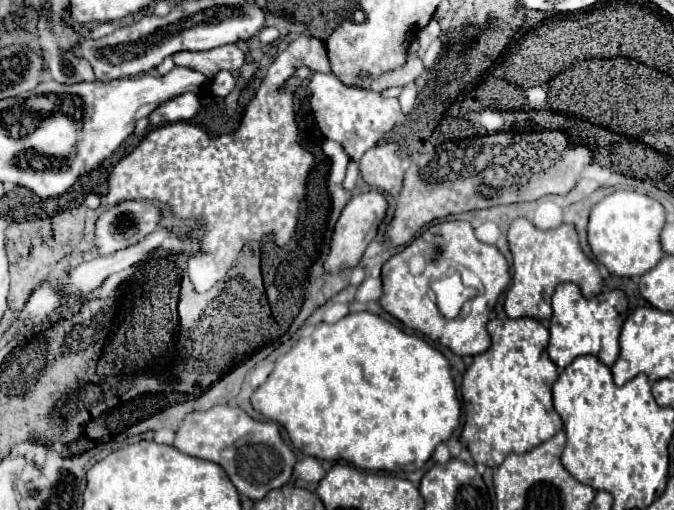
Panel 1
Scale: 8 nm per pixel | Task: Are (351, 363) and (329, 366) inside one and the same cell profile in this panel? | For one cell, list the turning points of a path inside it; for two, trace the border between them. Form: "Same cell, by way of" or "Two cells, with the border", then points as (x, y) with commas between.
Same cell, by way of (341, 368)

